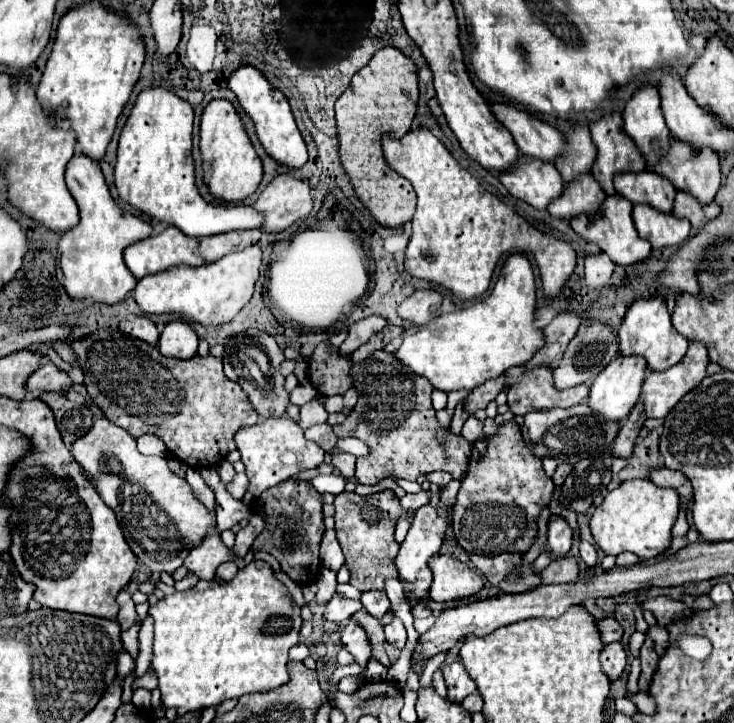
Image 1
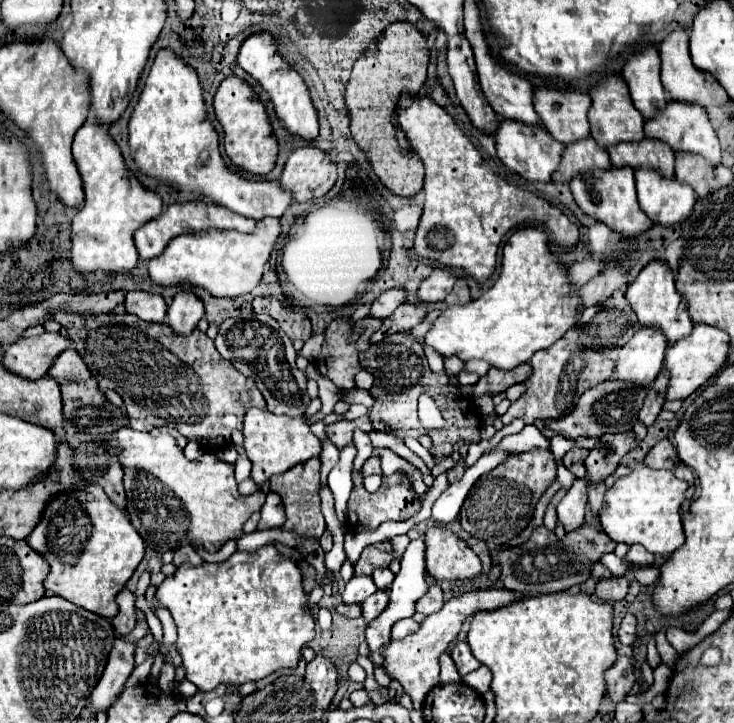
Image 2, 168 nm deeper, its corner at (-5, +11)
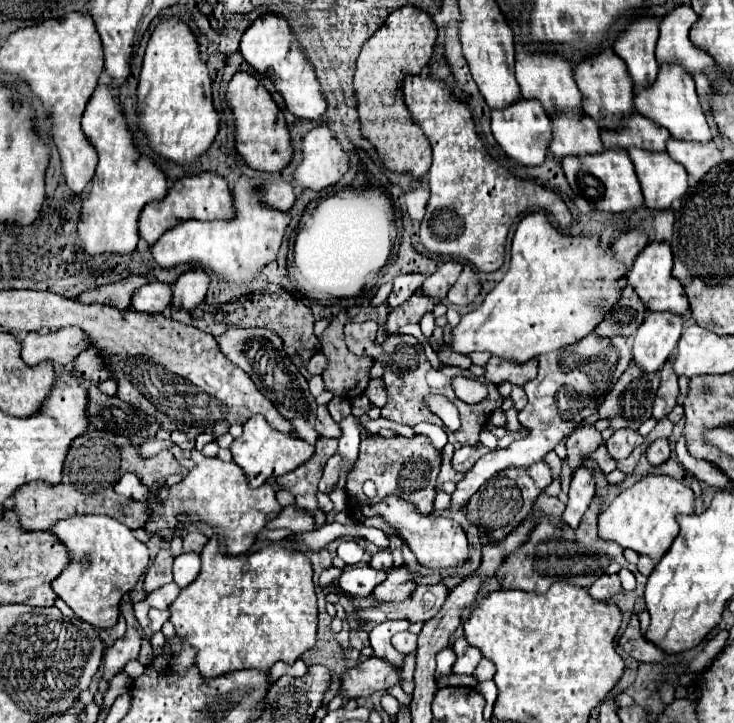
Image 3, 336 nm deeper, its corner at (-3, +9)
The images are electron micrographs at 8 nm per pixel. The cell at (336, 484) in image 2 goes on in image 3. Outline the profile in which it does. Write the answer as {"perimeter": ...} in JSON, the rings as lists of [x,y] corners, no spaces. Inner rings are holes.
{"perimeter":[[[348,416],[340,422],[342,428],[342,438],[340,438],[340,448],[338,454],[342,456],[342,464],[340,464],[340,478],[344,478],[350,468],[354,466],[356,458],[358,458],[358,446],[360,446],[360,430],[358,430],[358,418],[356,416]]]}

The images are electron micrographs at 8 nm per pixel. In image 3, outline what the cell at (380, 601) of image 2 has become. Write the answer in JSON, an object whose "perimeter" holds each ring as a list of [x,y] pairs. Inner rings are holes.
{"perimeter":[[[392,568],[388,572],[388,578],[378,584],[374,588],[374,594],[372,598],[376,602],[404,602],[412,592],[414,592],[416,584],[414,584],[414,578],[408,574],[406,568]]]}

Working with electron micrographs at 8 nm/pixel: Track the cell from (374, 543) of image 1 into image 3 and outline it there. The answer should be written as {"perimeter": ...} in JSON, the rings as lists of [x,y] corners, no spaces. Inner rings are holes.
{"perimeter":[[[402,436],[374,438],[374,440],[364,438],[360,444],[360,458],[346,478],[346,494],[350,498],[350,514],[354,516],[356,522],[360,522],[364,526],[380,528],[386,534],[396,536],[396,532],[392,530],[392,526],[388,526],[388,522],[384,518],[364,516],[360,506],[362,504],[378,504],[386,496],[398,496],[398,498],[414,504],[420,514],[428,516],[432,512],[432,502],[436,496],[434,484],[436,484],[438,470],[440,470],[440,452],[430,444],[430,440],[426,436],[416,436],[412,440],[402,438]],[[366,480],[374,480],[374,484],[376,484],[376,496],[372,500],[366,500],[366,496],[362,492],[362,484]]]}

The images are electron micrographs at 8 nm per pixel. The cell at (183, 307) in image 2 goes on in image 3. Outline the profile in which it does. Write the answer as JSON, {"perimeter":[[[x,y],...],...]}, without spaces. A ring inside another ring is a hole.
{"perimeter":[[[190,270],[184,272],[176,284],[172,286],[172,308],[192,312],[204,302],[206,290],[208,290],[210,278],[202,274],[202,270]]]}

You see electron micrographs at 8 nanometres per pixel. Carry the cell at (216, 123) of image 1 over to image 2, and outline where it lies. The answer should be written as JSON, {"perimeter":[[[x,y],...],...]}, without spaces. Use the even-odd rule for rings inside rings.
{"perimeter":[[[238,76],[226,78],[214,96],[214,112],[216,112],[216,118],[220,120],[220,124],[224,126],[224,134],[226,134],[224,148],[226,148],[226,154],[230,156],[230,160],[236,166],[240,166],[242,170],[246,170],[248,174],[266,176],[276,166],[278,140],[272,132],[268,110],[258,100],[254,88]]]}

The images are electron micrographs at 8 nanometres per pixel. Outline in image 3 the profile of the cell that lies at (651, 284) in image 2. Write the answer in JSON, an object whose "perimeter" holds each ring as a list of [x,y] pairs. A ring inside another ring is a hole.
{"perimeter":[[[652,242],[648,244],[642,254],[634,260],[630,272],[628,272],[628,284],[634,286],[634,292],[644,302],[644,306],[652,312],[674,312],[678,316],[688,314],[688,298],[684,294],[684,288],[678,280],[672,278],[672,250],[668,244]]]}

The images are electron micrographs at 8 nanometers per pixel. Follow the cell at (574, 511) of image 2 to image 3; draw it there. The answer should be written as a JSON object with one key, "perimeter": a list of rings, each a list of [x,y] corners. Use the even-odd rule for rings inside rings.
{"perimeter":[[[580,466],[574,472],[574,478],[570,482],[570,492],[568,492],[568,502],[566,502],[566,510],[562,514],[562,520],[570,526],[570,528],[578,528],[584,512],[588,510],[590,502],[594,498],[594,478],[592,472],[584,466]]]}

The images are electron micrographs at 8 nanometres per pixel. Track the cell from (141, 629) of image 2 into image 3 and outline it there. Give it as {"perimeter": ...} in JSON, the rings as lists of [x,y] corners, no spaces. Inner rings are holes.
{"perimeter":[[[170,550],[158,552],[158,556],[154,558],[152,566],[148,568],[148,572],[144,576],[144,592],[146,594],[172,582],[172,560],[174,560],[174,556],[170,554]]]}

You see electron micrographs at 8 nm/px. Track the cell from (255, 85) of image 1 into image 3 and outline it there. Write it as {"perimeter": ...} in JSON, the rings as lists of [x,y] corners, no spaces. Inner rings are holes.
{"perimeter":[[[266,14],[266,16],[258,18],[256,22],[252,22],[252,26],[242,36],[240,54],[256,72],[260,72],[272,80],[276,90],[282,94],[288,112],[292,112],[296,118],[302,118],[302,120],[320,120],[320,116],[326,110],[326,102],[322,98],[320,84],[316,80],[314,68],[304,58],[302,50],[298,48],[296,40],[290,32],[290,26],[284,18]]]}

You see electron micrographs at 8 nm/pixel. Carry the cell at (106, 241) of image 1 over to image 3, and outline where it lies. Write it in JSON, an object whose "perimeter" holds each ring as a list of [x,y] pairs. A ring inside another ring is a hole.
{"perimeter":[[[100,82],[90,98],[82,116],[82,130],[98,152],[96,174],[92,178],[90,194],[82,204],[78,222],[82,248],[90,256],[132,254],[138,244],[138,216],[146,204],[158,202],[166,196],[166,178],[160,168],[134,150],[122,110],[110,90],[106,90],[106,82]]]}

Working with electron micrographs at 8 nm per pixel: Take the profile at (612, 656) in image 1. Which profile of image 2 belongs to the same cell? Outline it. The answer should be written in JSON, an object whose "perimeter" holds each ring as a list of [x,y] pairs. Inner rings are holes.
{"perimeter":[[[618,656],[616,664],[604,672],[606,696],[610,696],[610,700],[614,704],[622,702],[630,694],[634,682],[636,680],[634,680],[634,672],[632,672],[632,662],[626,656]]]}

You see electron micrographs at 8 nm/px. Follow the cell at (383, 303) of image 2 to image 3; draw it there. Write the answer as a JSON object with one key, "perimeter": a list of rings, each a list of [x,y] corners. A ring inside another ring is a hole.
{"perimeter":[[[402,274],[402,276],[396,276],[394,278],[394,288],[386,300],[386,304],[390,308],[396,308],[400,306],[404,300],[408,300],[424,282],[424,276],[422,274]]]}

